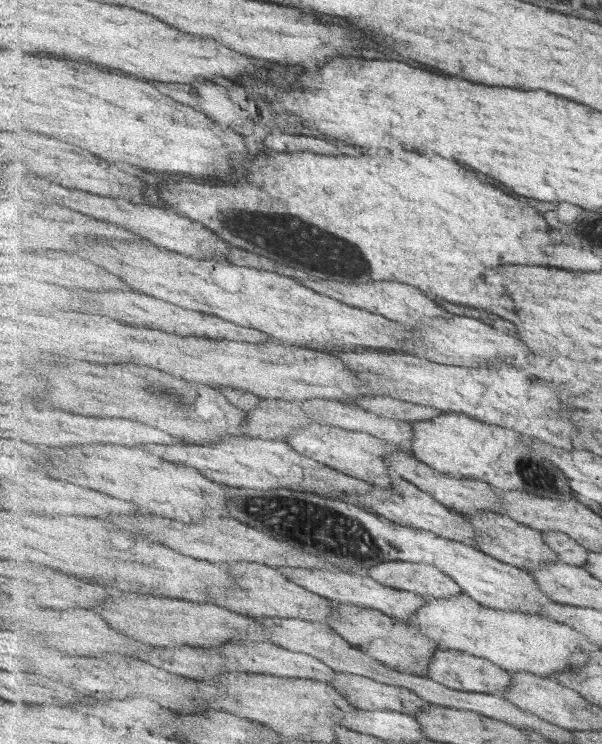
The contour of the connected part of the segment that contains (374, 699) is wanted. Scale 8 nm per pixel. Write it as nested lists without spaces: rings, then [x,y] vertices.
[[[339,671],[338,676],[329,684],[340,690],[361,710],[388,708],[413,716],[431,705],[408,688],[377,683],[372,678],[359,674]]]

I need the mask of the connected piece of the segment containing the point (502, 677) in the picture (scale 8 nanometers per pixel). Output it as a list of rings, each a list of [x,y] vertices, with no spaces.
[[[443,649],[438,650],[432,658],[427,676],[452,689],[502,696],[512,685],[514,677],[510,671],[495,664],[492,660],[470,655],[462,650],[447,651]]]

